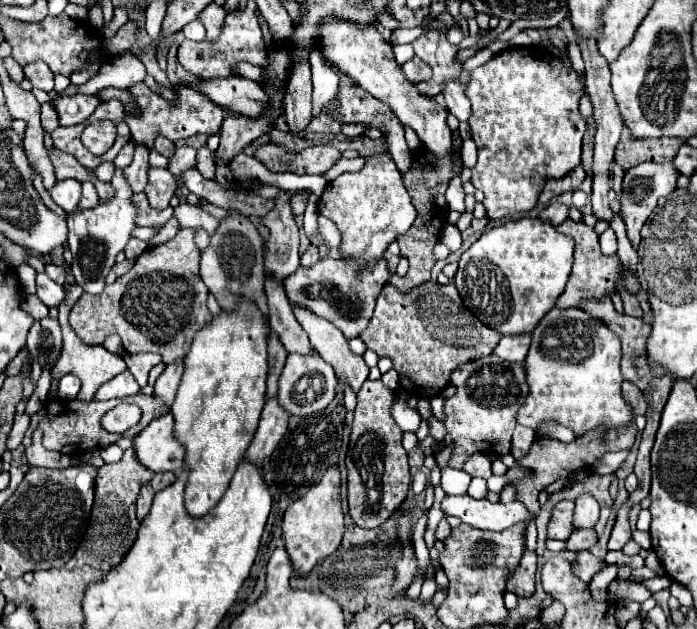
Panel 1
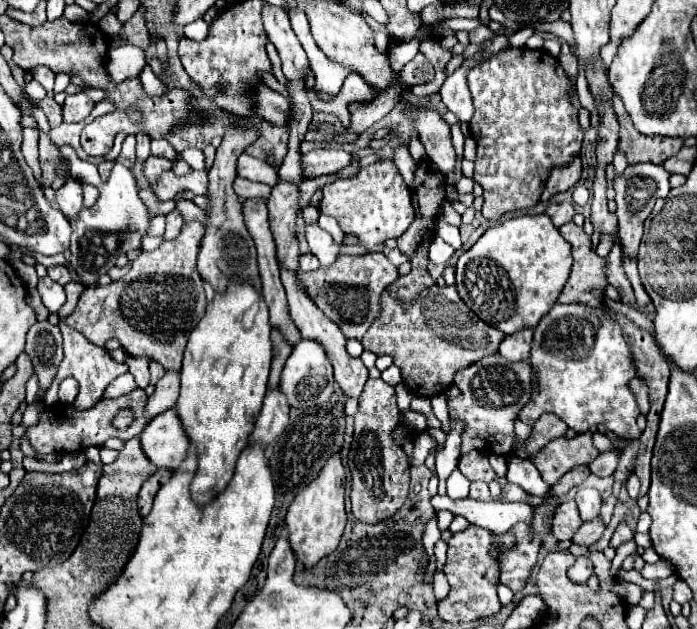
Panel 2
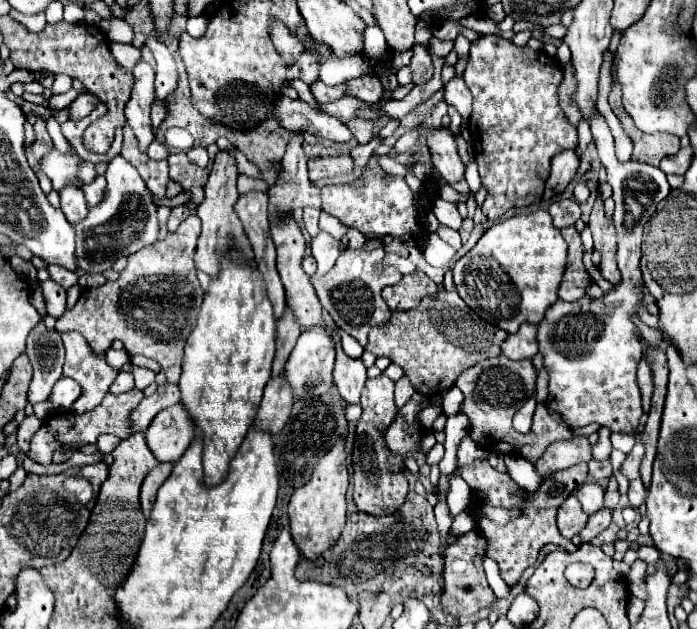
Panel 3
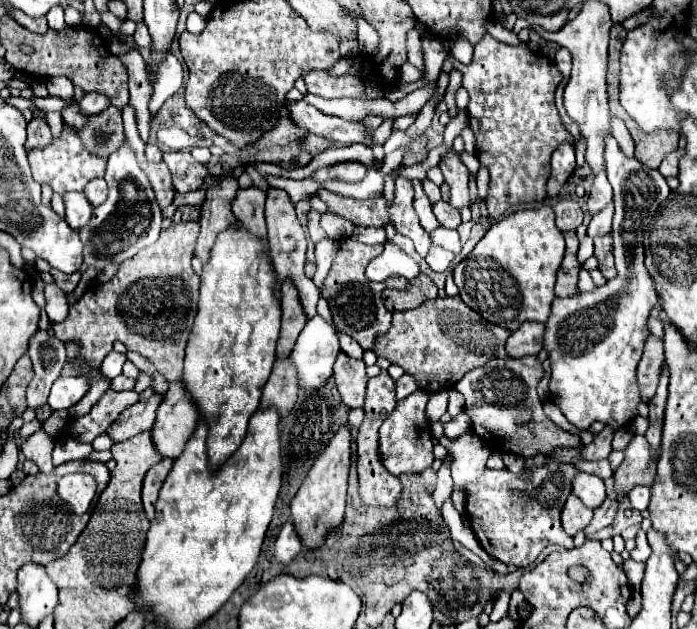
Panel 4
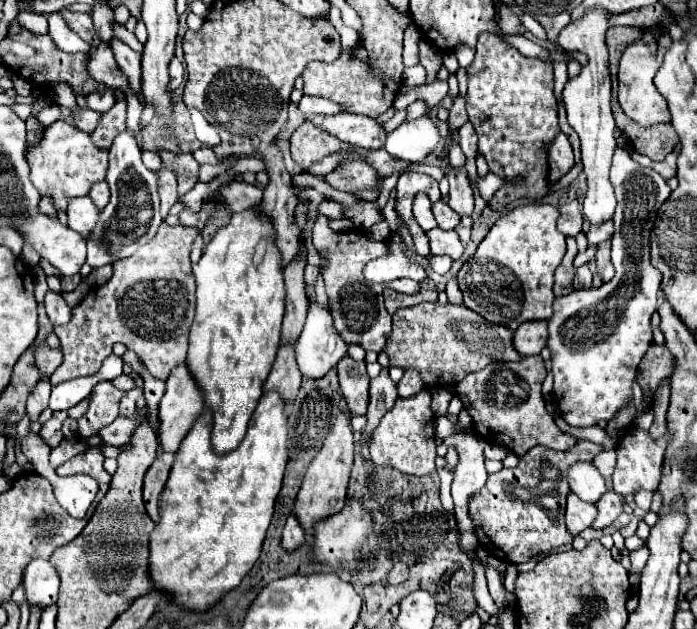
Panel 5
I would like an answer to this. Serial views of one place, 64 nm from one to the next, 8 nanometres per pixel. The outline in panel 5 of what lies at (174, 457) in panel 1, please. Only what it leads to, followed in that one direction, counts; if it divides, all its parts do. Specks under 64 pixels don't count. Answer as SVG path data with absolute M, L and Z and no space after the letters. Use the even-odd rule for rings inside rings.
M180 364L178 368L172 370L168 382L166 382L166 394L160 400L158 406L158 442L162 446L164 452L176 452L180 448L180 442L184 440L186 432L192 428L194 420L200 416L200 412L204 410L204 398L202 392L198 390L194 378L190 376L186 364Z

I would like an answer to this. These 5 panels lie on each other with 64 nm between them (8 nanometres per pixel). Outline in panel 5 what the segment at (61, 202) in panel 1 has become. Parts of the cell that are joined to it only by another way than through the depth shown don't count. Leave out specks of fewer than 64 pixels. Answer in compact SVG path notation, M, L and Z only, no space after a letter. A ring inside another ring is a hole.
M88 196L72 200L72 204L68 204L66 214L68 214L68 226L80 232L82 236L90 234L98 220L98 208Z

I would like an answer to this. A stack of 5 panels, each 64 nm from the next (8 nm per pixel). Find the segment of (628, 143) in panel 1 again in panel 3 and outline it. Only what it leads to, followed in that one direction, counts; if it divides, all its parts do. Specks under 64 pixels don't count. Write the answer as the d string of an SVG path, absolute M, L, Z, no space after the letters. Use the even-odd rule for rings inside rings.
M616 80L612 84L612 92L610 92L610 106L612 106L614 114L618 116L624 132L630 136L630 140L634 144L632 160L658 166L664 156L672 156L672 154L676 154L680 150L680 138L676 138L672 134L662 134L662 132L644 134L644 132L640 132L634 126L632 118L628 116L628 112L622 106L622 98L618 98L618 84L616 84Z

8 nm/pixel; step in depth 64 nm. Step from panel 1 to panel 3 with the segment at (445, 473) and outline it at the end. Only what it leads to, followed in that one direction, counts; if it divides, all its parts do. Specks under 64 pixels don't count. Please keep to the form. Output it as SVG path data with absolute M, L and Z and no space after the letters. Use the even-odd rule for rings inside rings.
M452 474L450 476L450 488L446 494L446 502L448 502L448 508L454 516L464 512L464 508L470 504L470 494L472 494L472 490L466 486L462 476Z

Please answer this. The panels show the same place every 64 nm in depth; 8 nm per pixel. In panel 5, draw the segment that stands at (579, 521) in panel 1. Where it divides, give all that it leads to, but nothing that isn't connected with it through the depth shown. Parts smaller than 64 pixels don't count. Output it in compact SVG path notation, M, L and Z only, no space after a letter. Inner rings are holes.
M578 462L568 470L568 484L578 498L590 504L596 504L606 492L604 478L596 472L596 468L592 468L590 462Z

